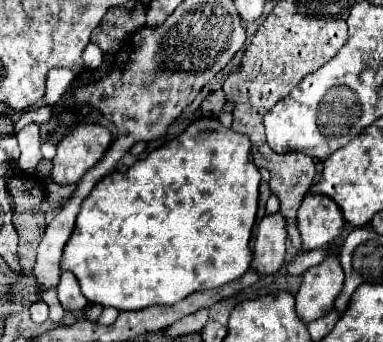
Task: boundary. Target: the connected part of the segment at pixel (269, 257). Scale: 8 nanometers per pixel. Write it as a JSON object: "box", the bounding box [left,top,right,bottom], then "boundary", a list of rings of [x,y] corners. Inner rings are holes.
{"box":[250,214,286,276],"boundary":[[[278,214],[264,216],[256,230],[254,240],[254,258],[250,268],[260,276],[270,276],[280,270],[286,256],[286,228],[284,218]]]}

